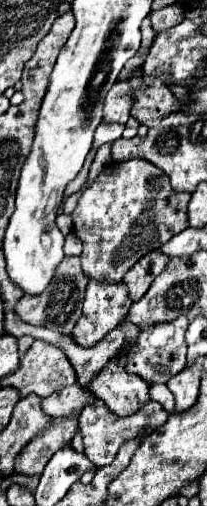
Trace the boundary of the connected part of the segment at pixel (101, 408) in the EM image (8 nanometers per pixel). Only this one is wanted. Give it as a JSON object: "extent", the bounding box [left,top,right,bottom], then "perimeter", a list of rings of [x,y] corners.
{"extent":[80,399,168,467],"perimeter":[[[96,399],[90,407],[84,407],[82,413],[80,413],[80,433],[84,437],[84,455],[92,461],[92,463],[98,463],[98,467],[104,467],[104,465],[110,465],[118,453],[118,449],[122,447],[122,443],[130,441],[130,439],[140,439],[142,435],[150,435],[154,433],[158,427],[162,427],[162,423],[166,423],[168,419],[168,411],[156,403],[156,401],[150,401],[146,403],[138,413],[134,413],[134,417],[118,417],[114,415],[106,403],[102,403],[100,399]]]}

